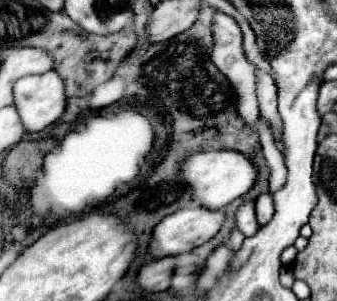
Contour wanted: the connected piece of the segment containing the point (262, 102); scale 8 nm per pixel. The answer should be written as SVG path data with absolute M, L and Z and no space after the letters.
M257 69L257 77L259 77L259 107L261 107L261 117L267 119L273 125L275 131L275 141L277 147L279 145L279 133L281 133L281 119L277 113L277 87L271 75L263 73Z

